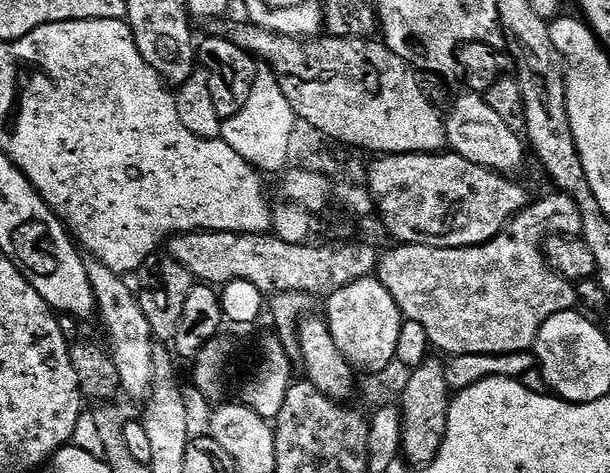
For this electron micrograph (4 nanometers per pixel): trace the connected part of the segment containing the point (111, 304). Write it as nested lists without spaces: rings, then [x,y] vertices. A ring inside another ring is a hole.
[[[86,259],[89,284],[93,288],[95,309],[98,317],[103,317],[107,330],[111,333],[111,346],[109,353],[115,362],[119,373],[119,384],[122,393],[131,398],[146,399],[151,393],[151,369],[153,368],[153,335],[149,328],[149,320],[145,320],[145,312],[141,312],[136,291],[126,286],[124,279],[117,272],[105,268],[97,259]]]

